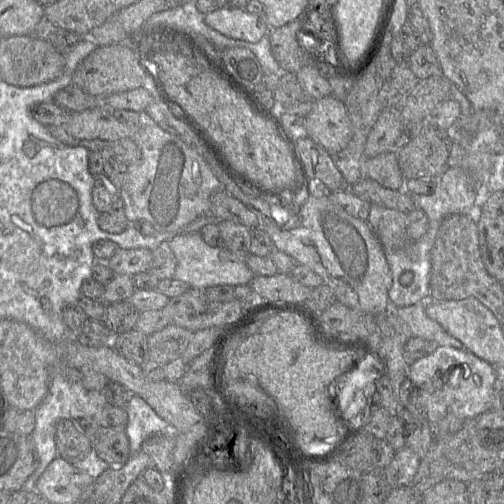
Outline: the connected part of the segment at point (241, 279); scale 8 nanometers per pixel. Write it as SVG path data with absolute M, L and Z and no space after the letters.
M185 231L170 239L170 248L176 260L174 278L187 283L191 288L205 290L217 285L246 285L250 284L254 274L245 260L245 253L235 253L226 247L208 245L199 232Z

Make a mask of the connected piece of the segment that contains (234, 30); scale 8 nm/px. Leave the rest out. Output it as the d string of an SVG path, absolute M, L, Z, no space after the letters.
M227 5L223 8L205 14L204 22L207 26L226 37L250 43L259 42L270 30L265 10L261 14L252 14L247 12L244 8L238 8L232 5Z

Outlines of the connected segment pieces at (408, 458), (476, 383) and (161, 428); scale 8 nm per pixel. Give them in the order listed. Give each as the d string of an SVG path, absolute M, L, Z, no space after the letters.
M410 447L396 451L391 463L384 468L387 481L392 489L410 486L420 462L420 457Z
M439 346L431 354L410 366L411 380L421 393L421 406L428 421L434 425L447 415L462 420L475 420L492 410L498 375L495 367L467 350Z
M133 394L125 406L128 422L125 432L129 440L130 457L137 454L142 443L156 433L175 432L140 396Z

